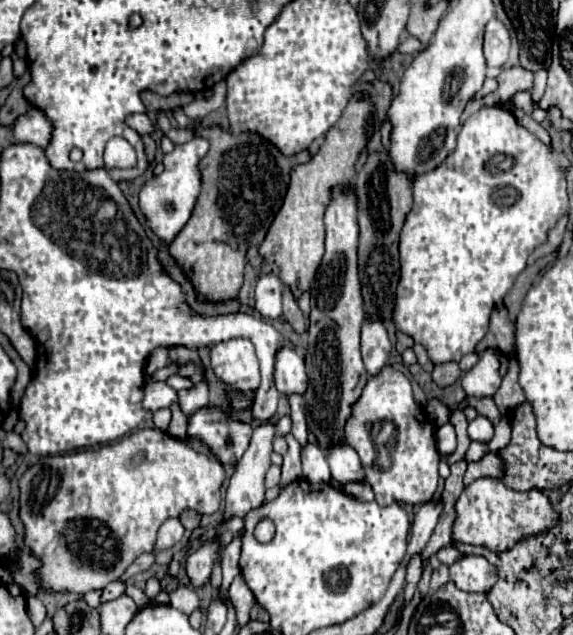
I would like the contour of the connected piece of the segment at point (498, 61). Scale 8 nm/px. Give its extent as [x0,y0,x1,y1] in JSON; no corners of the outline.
[485,19,509,67]

